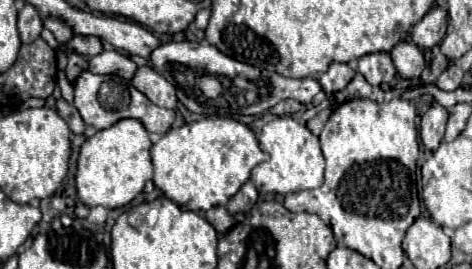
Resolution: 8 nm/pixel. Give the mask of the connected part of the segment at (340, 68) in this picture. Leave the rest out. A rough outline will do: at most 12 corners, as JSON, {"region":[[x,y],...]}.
{"region":[[333,62],[317,76],[325,94],[335,94],[351,82],[349,64]]}

